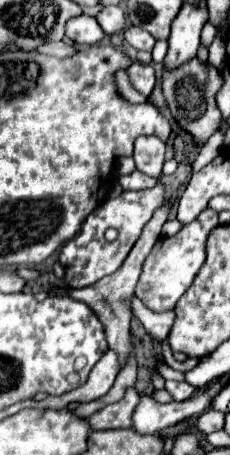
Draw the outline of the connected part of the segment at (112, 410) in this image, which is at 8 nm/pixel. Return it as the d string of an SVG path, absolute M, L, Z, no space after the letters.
M130 388L120 402L108 404L100 412L88 418L92 430L108 430L108 428L132 428L132 412L140 402L140 394Z

